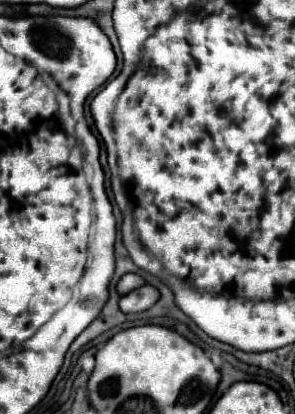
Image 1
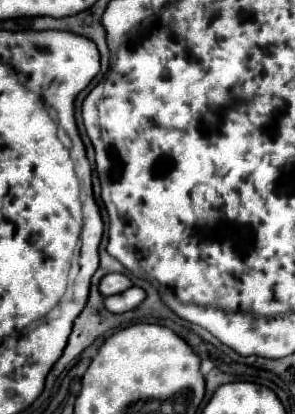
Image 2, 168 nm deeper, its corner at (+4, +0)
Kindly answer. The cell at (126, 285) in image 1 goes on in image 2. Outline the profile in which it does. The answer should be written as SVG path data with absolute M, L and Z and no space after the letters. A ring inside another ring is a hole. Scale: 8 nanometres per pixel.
M110 273L106 275L102 281L100 281L100 293L104 297L110 297L110 295L116 295L116 293L122 293L126 289L132 287L132 281L122 275L122 273Z

